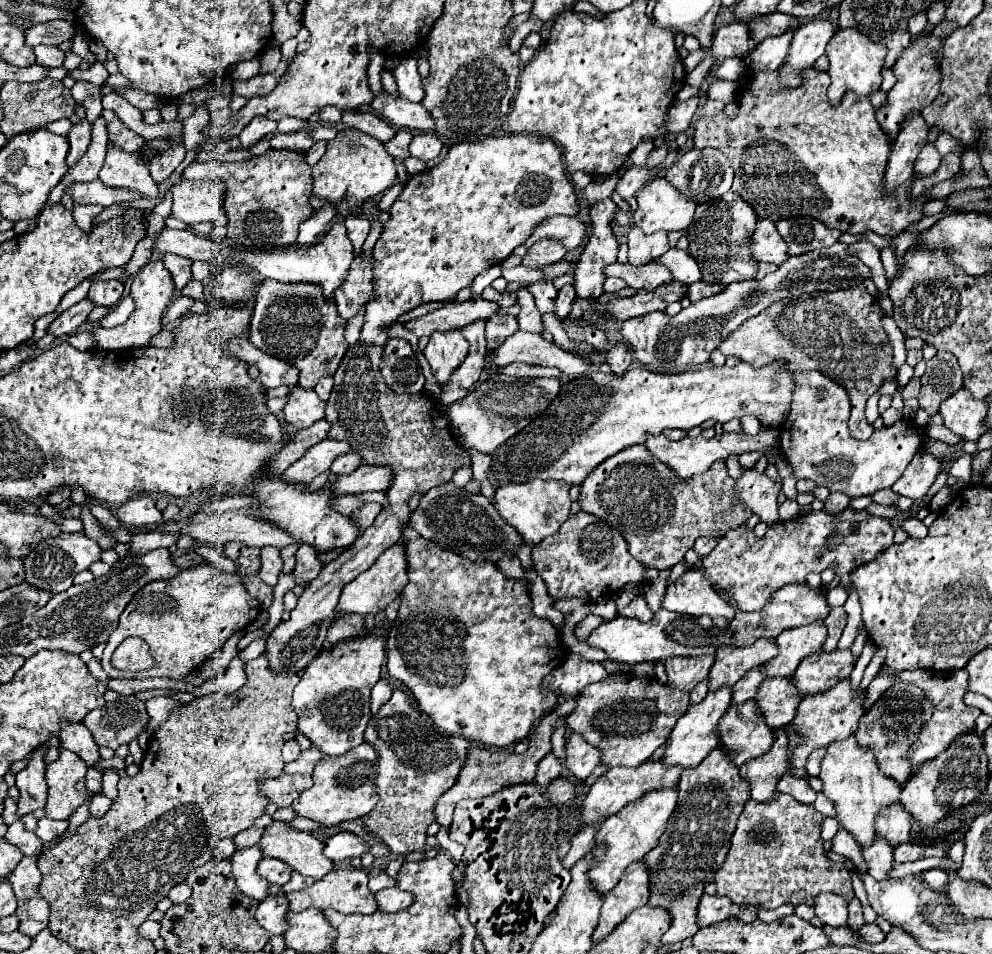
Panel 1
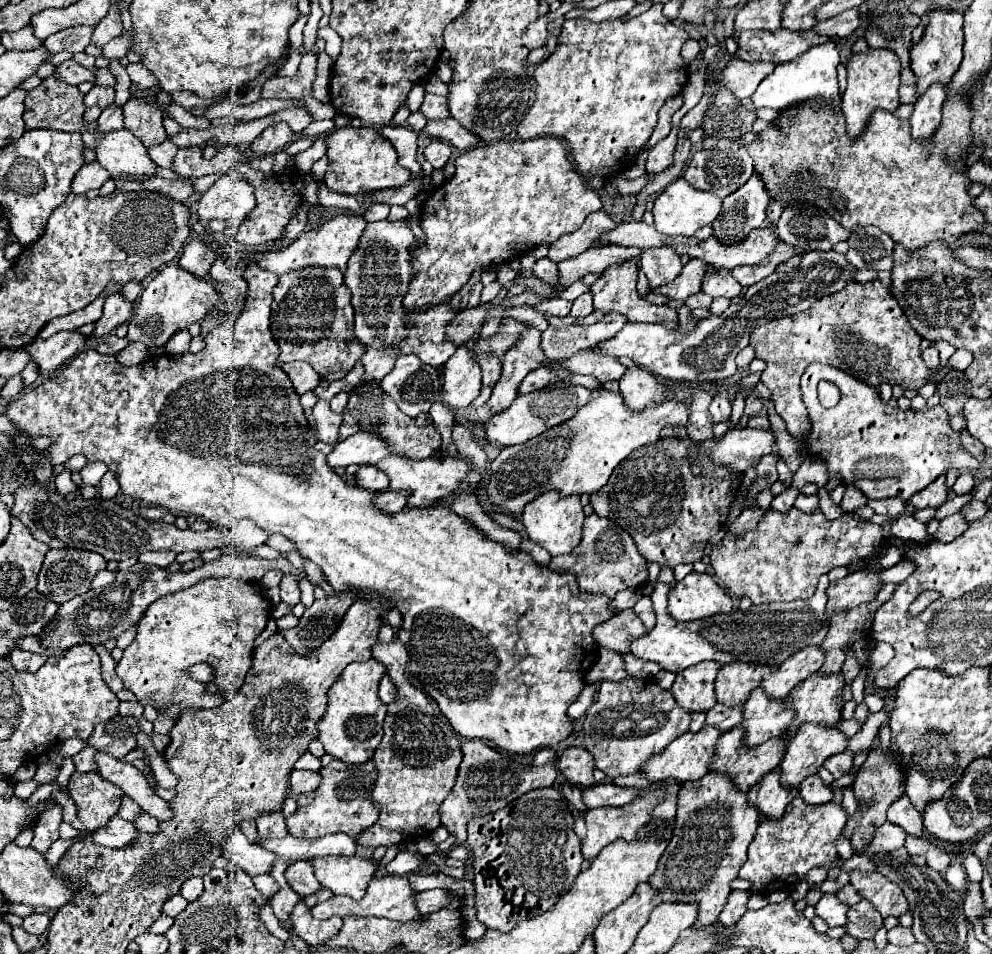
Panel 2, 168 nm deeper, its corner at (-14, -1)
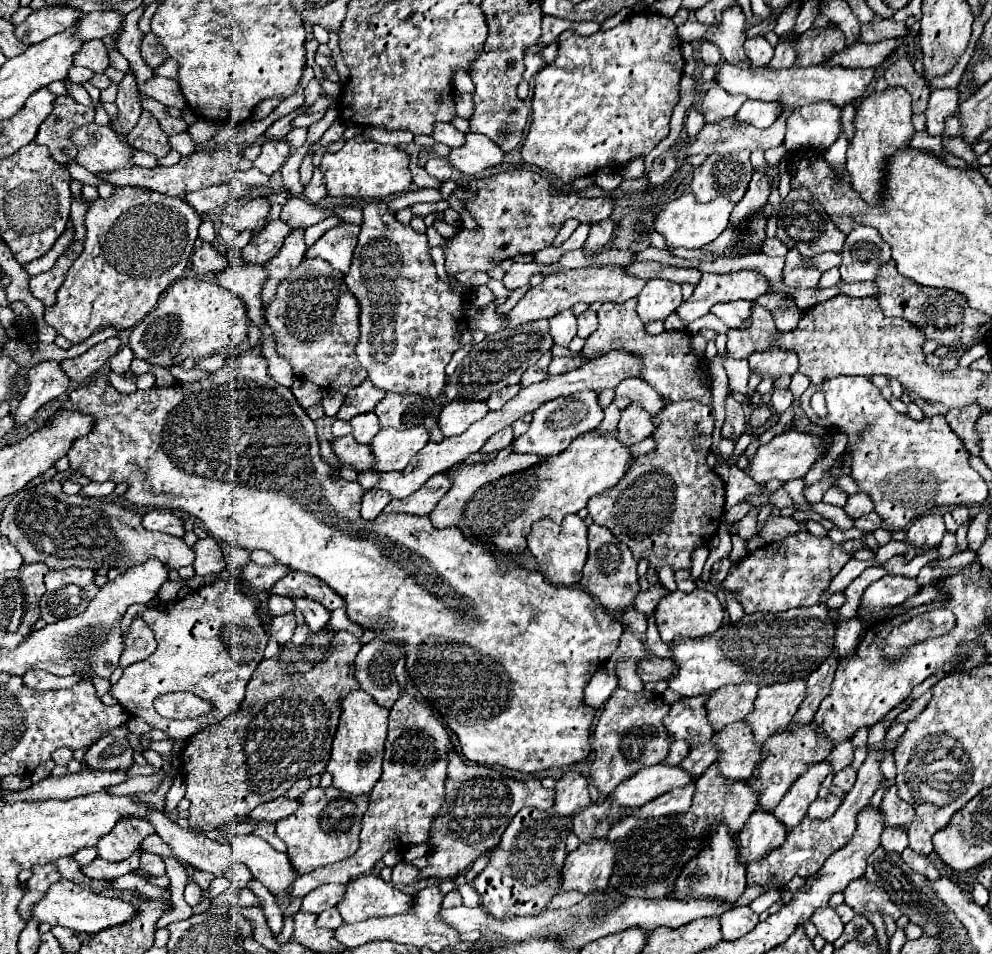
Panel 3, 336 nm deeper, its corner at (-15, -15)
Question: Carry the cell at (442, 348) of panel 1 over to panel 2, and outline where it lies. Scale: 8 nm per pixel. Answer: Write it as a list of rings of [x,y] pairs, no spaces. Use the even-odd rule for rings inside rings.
[[[458,346],[444,368],[442,402],[454,412],[460,412],[468,408],[474,398],[478,398],[480,384],[480,366],[474,362],[472,352],[464,346]]]

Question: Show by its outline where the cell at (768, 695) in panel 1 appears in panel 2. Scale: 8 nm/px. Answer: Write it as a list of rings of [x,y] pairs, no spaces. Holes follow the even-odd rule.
[[[756,688],[750,694],[748,702],[744,704],[744,714],[742,714],[746,748],[754,748],[774,736],[782,736],[792,718],[794,710],[786,708],[782,700],[766,698],[764,690]]]

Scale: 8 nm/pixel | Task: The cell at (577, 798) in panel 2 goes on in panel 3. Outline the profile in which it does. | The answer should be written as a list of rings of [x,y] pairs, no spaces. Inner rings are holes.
[[[607,797],[607,800],[603,804],[589,804],[585,810],[581,810],[579,814],[573,816],[573,832],[581,838],[581,842],[587,842],[591,840],[595,834],[599,838],[607,836],[609,830],[611,830],[611,822],[607,820],[607,812],[609,812],[609,806],[611,804],[611,798]]]

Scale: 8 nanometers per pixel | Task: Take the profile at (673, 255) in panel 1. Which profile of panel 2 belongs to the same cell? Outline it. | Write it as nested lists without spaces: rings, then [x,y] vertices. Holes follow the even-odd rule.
[[[720,270],[720,272],[714,272],[714,274],[706,274],[702,290],[712,298],[724,296],[724,298],[732,300],[740,294],[742,286],[738,284],[738,280],[732,276],[730,270]]]

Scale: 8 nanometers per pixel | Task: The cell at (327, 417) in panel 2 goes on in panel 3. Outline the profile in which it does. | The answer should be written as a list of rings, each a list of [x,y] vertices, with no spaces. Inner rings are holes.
[[[339,436],[331,440],[331,450],[339,458],[341,464],[353,466],[357,472],[365,472],[371,468],[371,450],[369,446],[355,444],[353,436]]]

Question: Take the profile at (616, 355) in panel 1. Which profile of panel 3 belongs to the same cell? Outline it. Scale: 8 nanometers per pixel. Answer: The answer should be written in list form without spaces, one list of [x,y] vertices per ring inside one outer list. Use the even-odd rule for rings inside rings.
[[[631,404],[629,408],[621,410],[621,420],[619,420],[619,434],[617,438],[631,446],[655,432],[657,424],[653,422],[653,414],[649,414],[645,408],[639,404]]]

